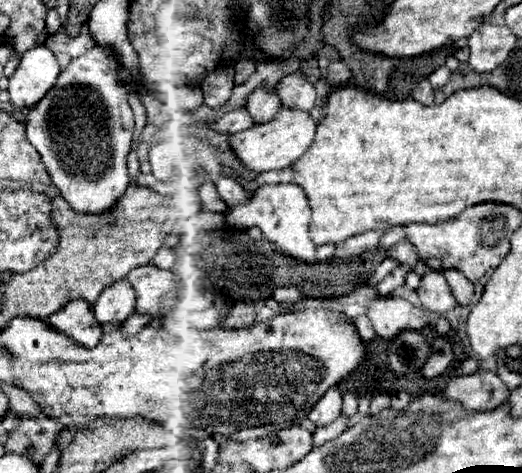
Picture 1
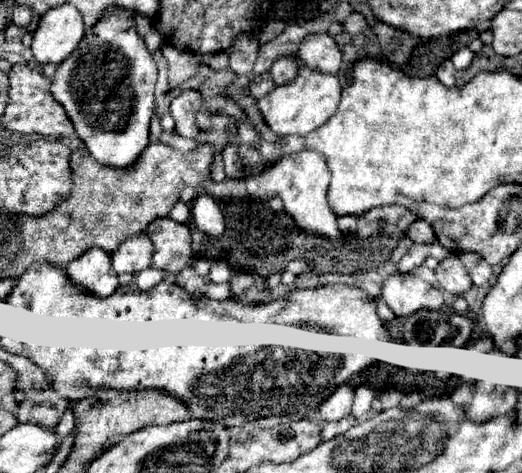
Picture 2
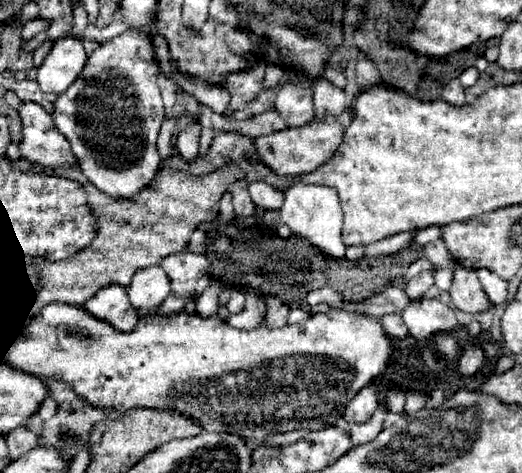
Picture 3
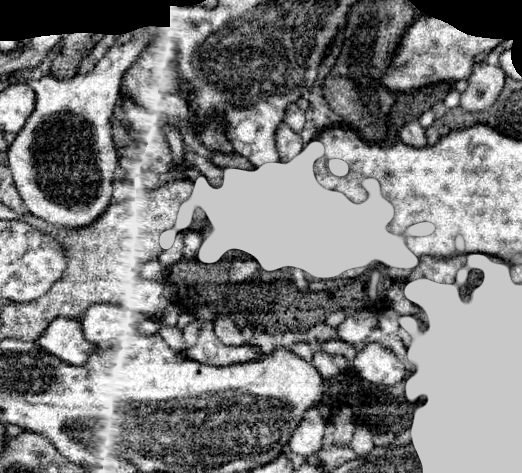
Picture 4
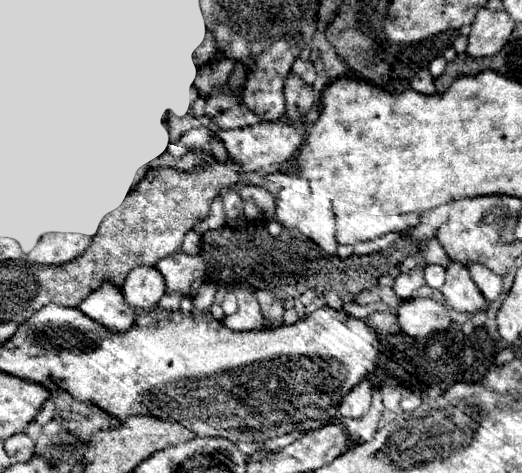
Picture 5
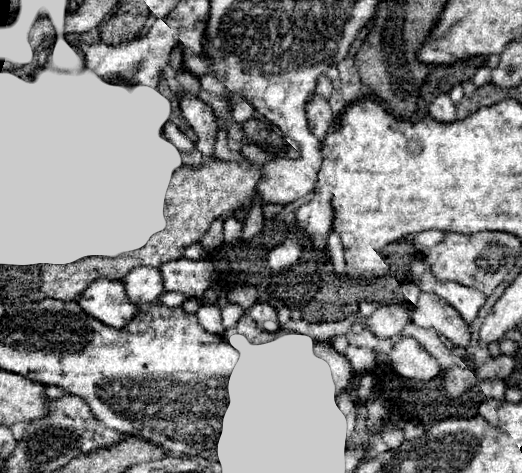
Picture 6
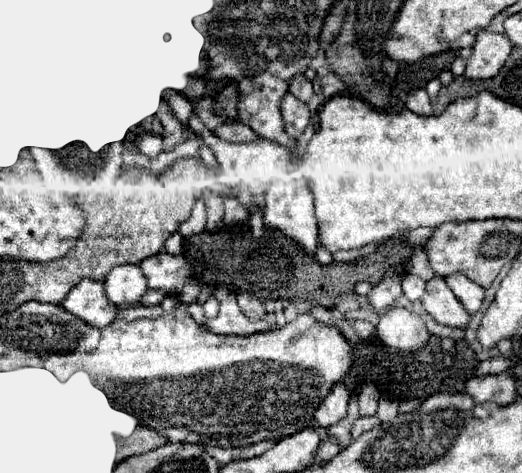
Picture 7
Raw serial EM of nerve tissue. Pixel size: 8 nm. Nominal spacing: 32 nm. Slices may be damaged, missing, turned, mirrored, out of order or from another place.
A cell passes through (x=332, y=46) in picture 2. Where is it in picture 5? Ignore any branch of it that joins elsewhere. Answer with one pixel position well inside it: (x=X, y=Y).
(x=300, y=97)

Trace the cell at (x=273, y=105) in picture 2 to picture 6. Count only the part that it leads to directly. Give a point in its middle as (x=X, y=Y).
(x=285, y=180)

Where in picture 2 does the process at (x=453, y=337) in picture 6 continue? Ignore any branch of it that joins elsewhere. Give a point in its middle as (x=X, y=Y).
(x=453, y=277)

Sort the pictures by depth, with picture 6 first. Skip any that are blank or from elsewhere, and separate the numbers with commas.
6, 4, 7, 5, 3, 1, 2

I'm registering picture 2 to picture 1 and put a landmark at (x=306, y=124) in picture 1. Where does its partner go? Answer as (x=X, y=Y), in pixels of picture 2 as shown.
(x=330, y=89)

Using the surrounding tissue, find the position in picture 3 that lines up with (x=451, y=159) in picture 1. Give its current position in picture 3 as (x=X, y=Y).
(x=481, y=158)

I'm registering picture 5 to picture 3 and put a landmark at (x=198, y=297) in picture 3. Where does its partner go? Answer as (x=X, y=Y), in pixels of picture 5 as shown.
(x=192, y=299)

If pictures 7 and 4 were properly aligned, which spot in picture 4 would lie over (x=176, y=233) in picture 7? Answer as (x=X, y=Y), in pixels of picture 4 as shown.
(x=153, y=261)

